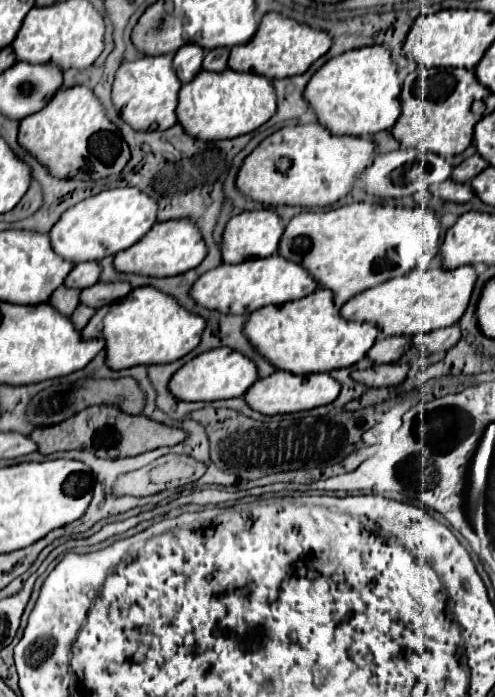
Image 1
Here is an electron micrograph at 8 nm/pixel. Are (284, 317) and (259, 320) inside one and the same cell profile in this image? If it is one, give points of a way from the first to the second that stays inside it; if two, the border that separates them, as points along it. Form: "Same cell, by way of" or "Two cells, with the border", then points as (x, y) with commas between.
Same cell, by way of (270, 320)

